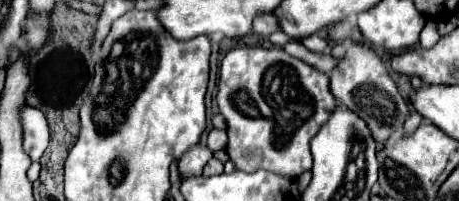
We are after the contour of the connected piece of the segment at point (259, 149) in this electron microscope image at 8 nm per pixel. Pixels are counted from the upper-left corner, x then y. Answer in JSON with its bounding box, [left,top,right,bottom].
[217,47,335,177]

